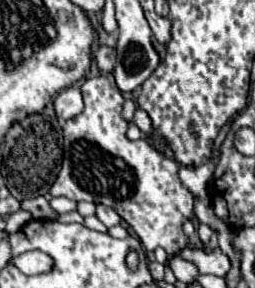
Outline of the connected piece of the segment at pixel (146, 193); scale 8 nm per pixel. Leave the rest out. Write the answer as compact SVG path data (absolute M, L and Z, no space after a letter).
M101 45L95 53L95 61L103 75L91 77L81 85L85 109L63 125L65 153L51 195L113 207L141 239L149 263L155 261L155 247L163 247L167 255L173 257L185 247L181 223L193 217L193 195L177 175L177 161L165 159L147 141L127 139L129 123L123 119L125 99L111 79L117 63L115 49Z

